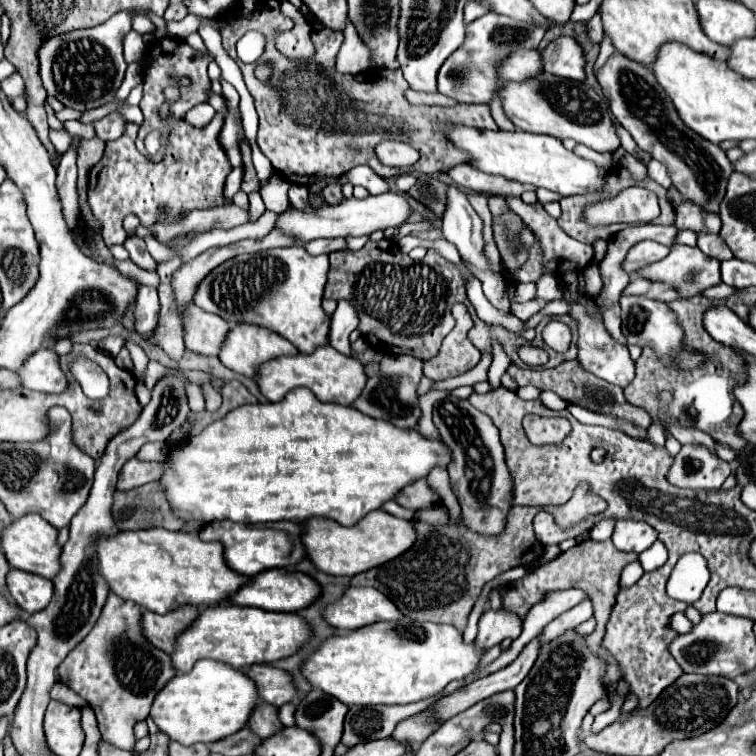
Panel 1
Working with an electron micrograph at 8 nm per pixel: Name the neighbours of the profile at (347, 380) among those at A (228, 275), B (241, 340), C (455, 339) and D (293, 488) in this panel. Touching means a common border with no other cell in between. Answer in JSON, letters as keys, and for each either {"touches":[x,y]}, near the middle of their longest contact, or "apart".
{"A":{"touches":[314,350]},"B":{"touches":[273,359]},"C":"apart","D":{"touches":[314,395]}}

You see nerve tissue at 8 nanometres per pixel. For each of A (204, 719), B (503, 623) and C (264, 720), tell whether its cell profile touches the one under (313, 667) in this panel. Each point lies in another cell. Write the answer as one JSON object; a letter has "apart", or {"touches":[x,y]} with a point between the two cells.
{"A":"apart","B":{"touches":[480,646]},"C":"apart"}

